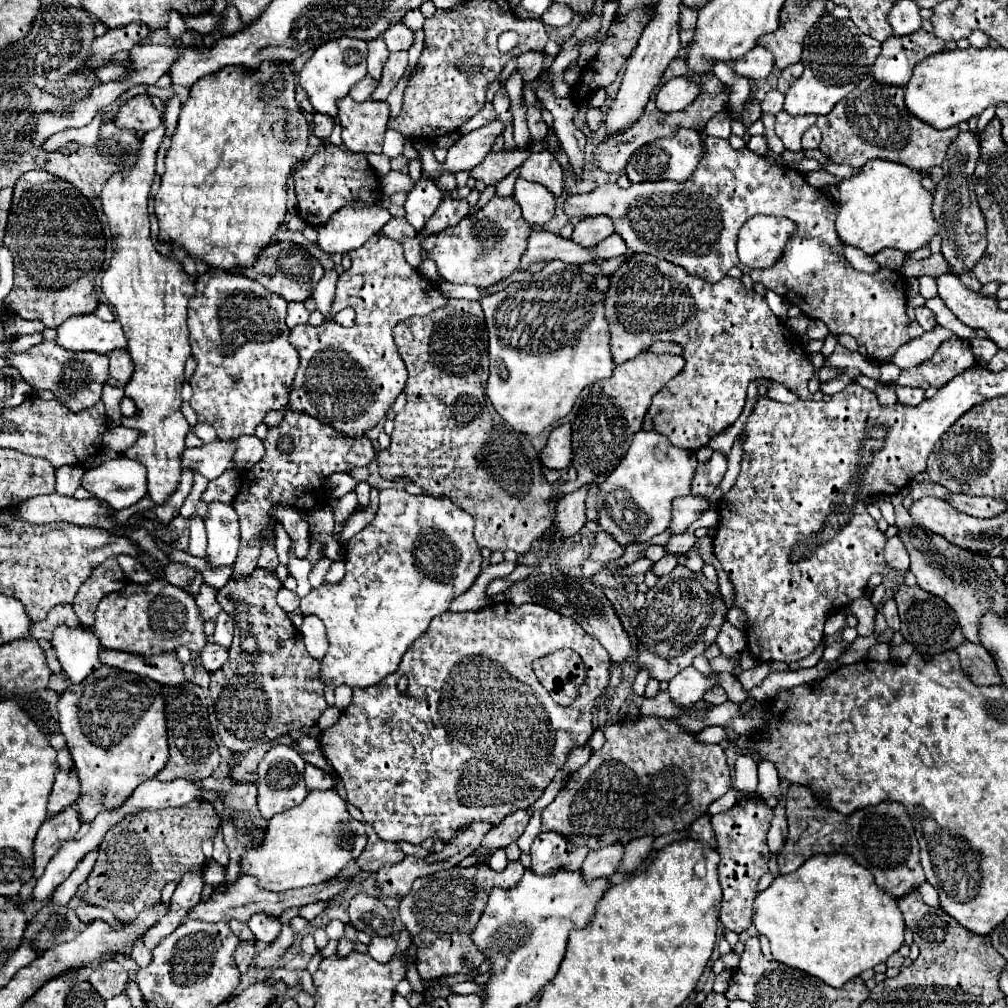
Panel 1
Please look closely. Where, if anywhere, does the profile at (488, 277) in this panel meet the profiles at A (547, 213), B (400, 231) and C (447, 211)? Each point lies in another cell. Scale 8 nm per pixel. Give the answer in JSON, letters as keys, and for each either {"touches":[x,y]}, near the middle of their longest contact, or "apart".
{"A":{"touches":[521,212]},"B":"apart","C":{"touches":[453,225]}}

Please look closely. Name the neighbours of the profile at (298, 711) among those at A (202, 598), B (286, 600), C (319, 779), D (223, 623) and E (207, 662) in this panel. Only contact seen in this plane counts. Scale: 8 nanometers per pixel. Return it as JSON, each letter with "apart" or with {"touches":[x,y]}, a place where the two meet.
{"A":{"touches":[217,601]},"B":{"touches":[279,605]},"C":"apart","D":{"touches":[232,626]},"E":{"touches":[223,663]}}

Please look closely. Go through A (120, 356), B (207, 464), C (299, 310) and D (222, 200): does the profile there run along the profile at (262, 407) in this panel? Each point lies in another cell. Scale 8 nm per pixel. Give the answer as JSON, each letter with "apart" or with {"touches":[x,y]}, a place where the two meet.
{"A":"apart","B":{"touches":[227,439]},"C":{"touches":[286,316]},"D":{"touches":[225,270]}}

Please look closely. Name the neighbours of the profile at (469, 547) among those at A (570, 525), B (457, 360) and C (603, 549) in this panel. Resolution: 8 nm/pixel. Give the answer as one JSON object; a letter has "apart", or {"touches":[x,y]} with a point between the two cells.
{"A":"apart","B":{"touches":[463,510]},"C":"apart"}

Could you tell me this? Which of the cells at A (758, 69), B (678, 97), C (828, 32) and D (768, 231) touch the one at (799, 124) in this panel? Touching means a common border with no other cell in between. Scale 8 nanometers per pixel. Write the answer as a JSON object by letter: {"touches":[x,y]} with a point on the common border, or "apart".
{"A":"apart","B":"apart","C":{"touches":[798,115]},"D":"apart"}

